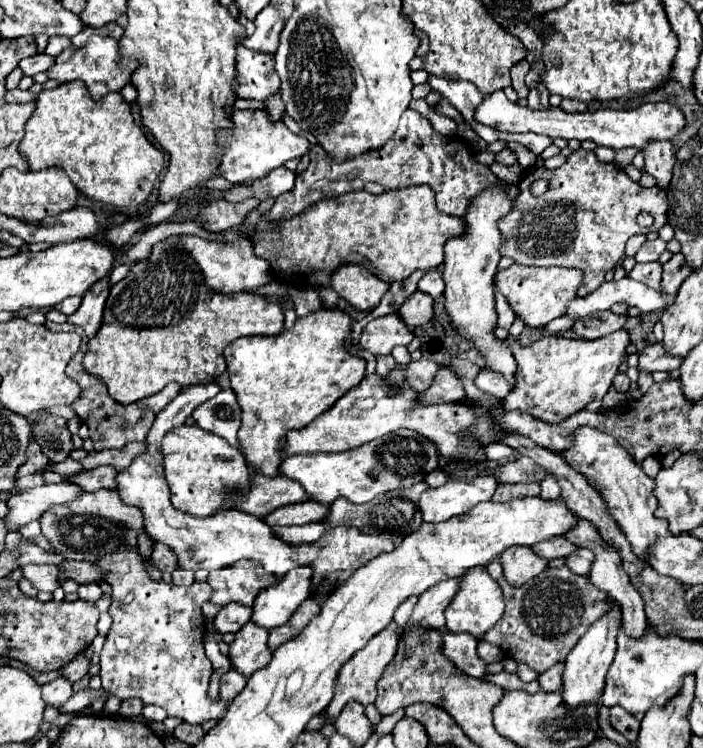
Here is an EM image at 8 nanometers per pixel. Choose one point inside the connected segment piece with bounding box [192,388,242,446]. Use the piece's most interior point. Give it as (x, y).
(220, 415)

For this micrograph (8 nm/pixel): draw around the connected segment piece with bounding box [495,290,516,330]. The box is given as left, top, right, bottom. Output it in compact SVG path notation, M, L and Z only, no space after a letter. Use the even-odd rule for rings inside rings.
M495 290L496 312L498 314L497 326L509 330L516 316L502 294Z

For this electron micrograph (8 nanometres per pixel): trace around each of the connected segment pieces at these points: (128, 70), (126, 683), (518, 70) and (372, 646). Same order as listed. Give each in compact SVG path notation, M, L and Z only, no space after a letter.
M92 36L86 46L76 48L68 46L54 58L54 66L48 68L48 76L56 78L60 82L72 82L72 80L82 80L86 88L92 94L92 100L100 100L104 94L122 90L130 82L130 74L136 70L138 62L132 58L124 58L118 54L118 42L110 36Z
M124 548L108 556L100 556L96 566L104 572L104 580L112 586L112 628L106 636L100 652L100 678L102 688L120 700L140 698L144 704L162 706L168 716L178 716L188 724L202 724L206 720L220 720L228 710L228 704L208 698L208 682L212 676L212 664L204 654L206 620L202 616L202 604L210 600L212 588L206 582L194 582L192 586L176 586L156 582L146 572L144 560L136 548Z
M520 60L516 66L512 66L512 88L518 92L520 98L528 96L528 88L524 84L524 76L530 70L530 64L526 60Z
M396 622L388 624L388 628L384 628L384 632L378 632L376 636L372 636L372 640L360 652L356 652L356 656L352 656L352 660L348 660L348 664L344 664L344 668L340 668L340 676L336 678L334 698L332 698L330 706L326 708L326 716L330 722L336 720L336 716L340 714L340 710L344 708L344 704L348 700L358 700L364 706L368 706L376 700L376 684L378 684L384 668L392 662L400 636L402 636L400 626Z

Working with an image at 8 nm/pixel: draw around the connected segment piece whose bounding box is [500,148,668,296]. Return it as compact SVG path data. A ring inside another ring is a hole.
M582 148L572 152L568 162L556 170L548 170L544 164L532 166L518 188L520 196L514 200L512 212L500 220L500 254L524 266L564 266L582 270L584 278L578 296L586 296L604 282L606 272L626 256L624 248L630 236L648 232L648 228L636 224L640 212L654 216L652 230L656 232L668 220L668 200L662 188L642 188L616 164L604 164L594 152ZM538 178L550 180L550 188L542 196L530 192L530 184Z

